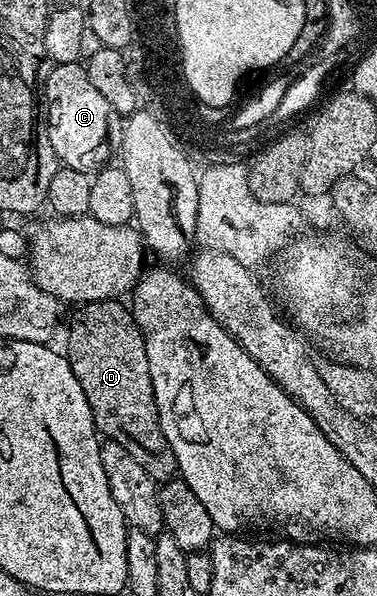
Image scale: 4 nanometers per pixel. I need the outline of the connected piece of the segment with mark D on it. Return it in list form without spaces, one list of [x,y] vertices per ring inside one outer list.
[[[113,299],[84,305],[69,330],[65,355],[85,391],[96,431],[121,445],[156,482],[166,482],[178,471],[176,455],[157,414],[143,331],[130,307],[121,303]]]

